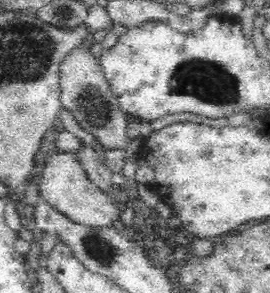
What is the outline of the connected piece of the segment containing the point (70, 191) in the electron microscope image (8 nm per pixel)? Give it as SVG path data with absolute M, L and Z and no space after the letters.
M52 153L45 161L42 169L42 179L39 184L41 201L52 204L80 224L112 226L114 221L120 221L123 207L114 198L106 195L89 177L82 166L77 153Z

